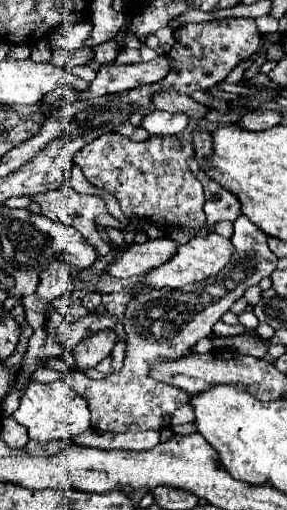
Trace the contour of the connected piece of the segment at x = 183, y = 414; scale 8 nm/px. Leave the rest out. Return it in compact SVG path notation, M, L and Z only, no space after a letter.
M184 404L184 406L180 406L178 410L174 410L170 426L176 426L176 424L186 424L186 422L192 422L192 420L194 420L192 416L194 416L194 410L190 410L190 406L188 406L188 404Z

